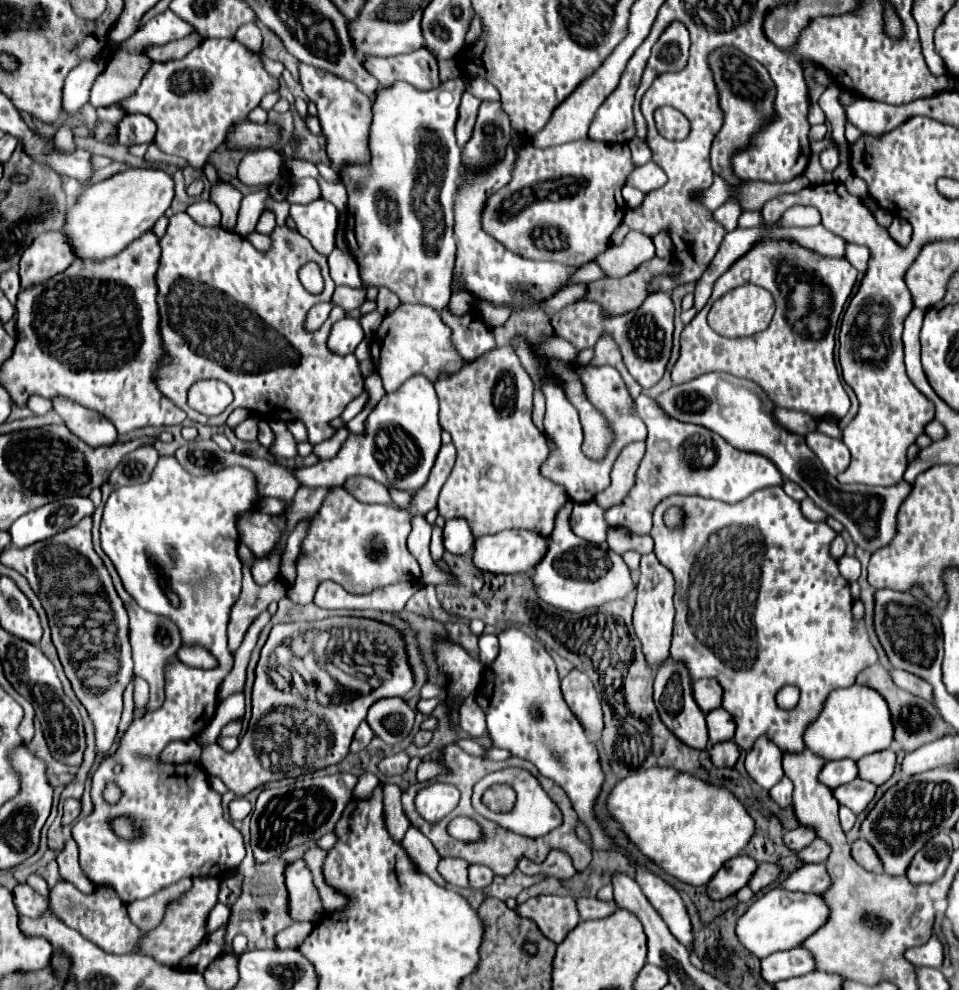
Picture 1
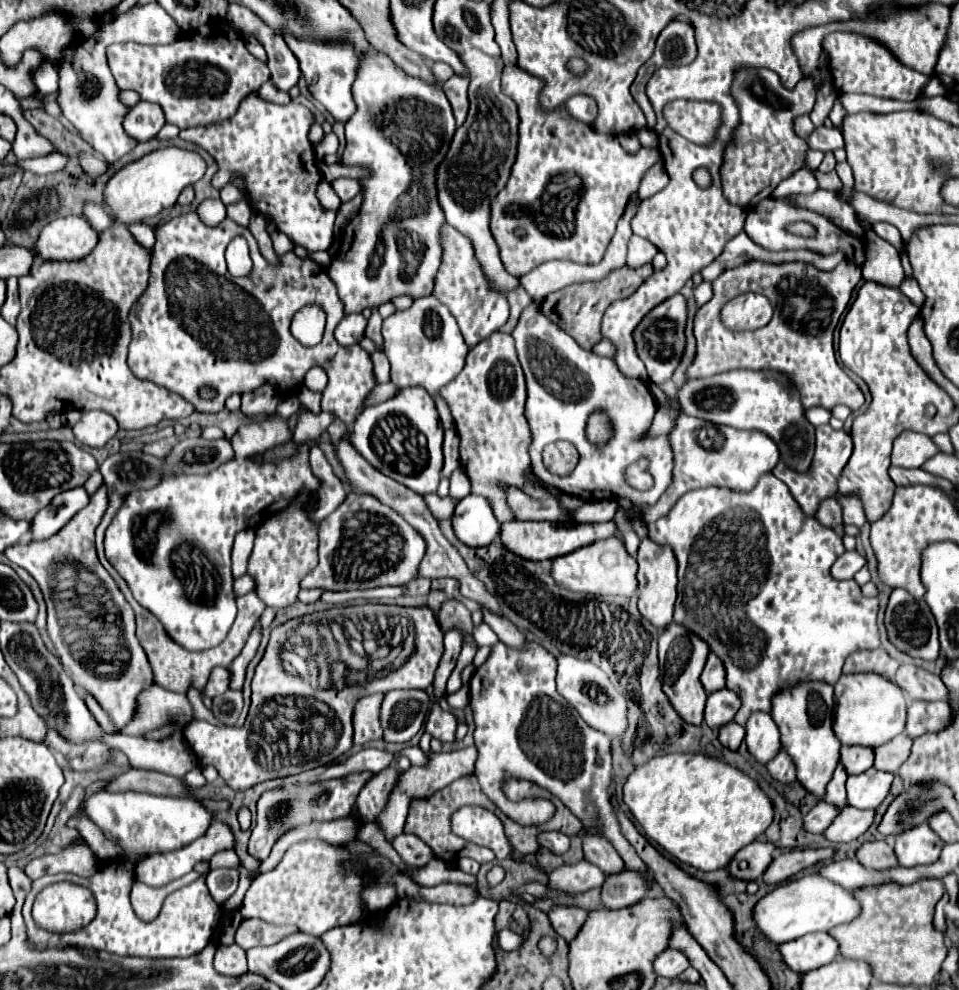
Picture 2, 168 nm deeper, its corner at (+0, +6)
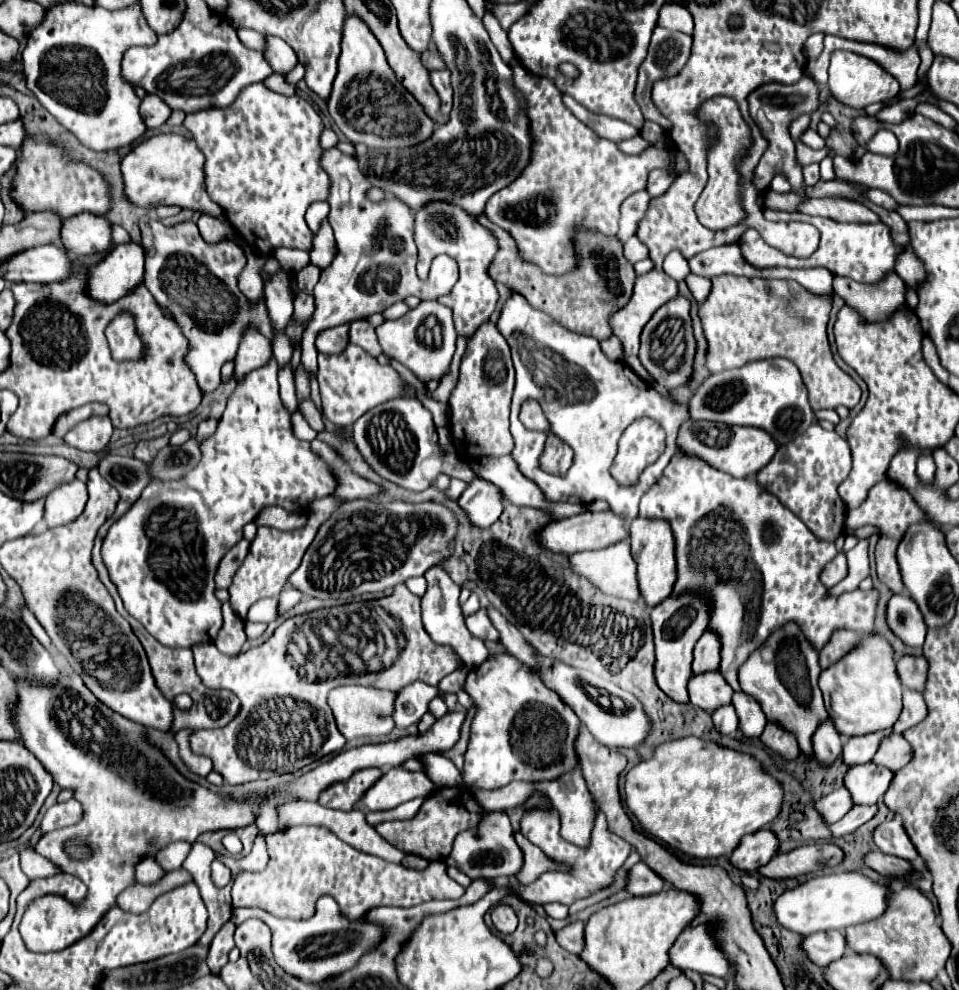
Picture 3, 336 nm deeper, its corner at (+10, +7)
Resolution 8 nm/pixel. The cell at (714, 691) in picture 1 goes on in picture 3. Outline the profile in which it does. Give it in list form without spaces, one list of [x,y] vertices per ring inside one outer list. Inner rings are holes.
[[[705,631],[695,645],[695,661],[693,673],[707,673],[719,669],[719,637],[715,633]]]

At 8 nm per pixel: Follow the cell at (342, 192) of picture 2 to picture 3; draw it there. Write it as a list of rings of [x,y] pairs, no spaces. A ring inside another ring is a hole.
[[[325,219],[313,239],[313,249],[309,251],[311,263],[317,267],[327,267],[333,257],[335,257],[335,239],[333,239],[333,229],[329,225],[329,219]]]

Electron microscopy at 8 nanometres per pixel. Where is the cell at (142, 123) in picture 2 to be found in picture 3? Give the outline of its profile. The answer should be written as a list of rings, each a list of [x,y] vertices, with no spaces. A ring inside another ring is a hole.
[[[145,95],[145,99],[141,101],[141,107],[139,107],[139,115],[141,115],[143,123],[147,125],[147,129],[157,129],[159,125],[163,125],[169,119],[171,109],[167,109],[167,105],[159,97]]]

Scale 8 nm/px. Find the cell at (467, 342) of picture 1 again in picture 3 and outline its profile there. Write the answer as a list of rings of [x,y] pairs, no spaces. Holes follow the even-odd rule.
[[[435,201],[431,205],[425,205],[417,215],[415,215],[415,243],[419,249],[419,265],[417,273],[425,281],[429,275],[431,261],[437,255],[449,255],[457,259],[459,263],[459,281],[451,289],[449,295],[439,297],[437,301],[441,305],[447,305],[453,311],[453,321],[455,321],[455,331],[461,337],[471,337],[479,325],[489,321],[491,313],[497,307],[499,301],[499,291],[495,287],[495,281],[489,277],[489,263],[493,261],[495,255],[495,239],[487,229],[483,229],[473,217],[467,217],[461,209],[455,209],[455,205],[447,205],[441,201]]]

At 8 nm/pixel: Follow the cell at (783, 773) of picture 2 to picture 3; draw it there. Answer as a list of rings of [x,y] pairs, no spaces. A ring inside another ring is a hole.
[[[777,725],[765,727],[761,735],[761,743],[767,745],[773,753],[777,753],[785,761],[795,761],[799,757],[799,747],[795,737],[791,737],[791,733],[783,733],[783,729],[779,729]]]

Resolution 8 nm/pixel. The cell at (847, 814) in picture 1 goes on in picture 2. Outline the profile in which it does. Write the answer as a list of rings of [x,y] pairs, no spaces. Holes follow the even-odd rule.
[[[841,762],[837,764],[835,772],[833,772],[833,778],[831,782],[827,784],[827,794],[825,794],[825,800],[843,808],[847,804],[847,796],[845,796],[845,780],[847,780],[847,774],[845,774],[845,768],[841,766]]]

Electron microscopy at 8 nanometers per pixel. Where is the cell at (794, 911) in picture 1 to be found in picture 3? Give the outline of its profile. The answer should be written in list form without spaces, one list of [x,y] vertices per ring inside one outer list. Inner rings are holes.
[[[857,873],[821,875],[801,885],[795,885],[793,889],[787,889],[783,895],[779,895],[773,903],[773,915],[783,929],[799,935],[829,929],[843,931],[849,925],[857,925],[879,917],[885,909],[887,891],[889,891],[887,887],[875,885],[871,879]]]

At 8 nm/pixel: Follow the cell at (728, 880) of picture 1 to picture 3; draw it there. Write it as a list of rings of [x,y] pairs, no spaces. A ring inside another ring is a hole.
[[[761,829],[751,837],[743,837],[735,853],[731,853],[729,863],[739,871],[755,871],[777,853],[777,847],[779,847],[777,837],[769,829]]]

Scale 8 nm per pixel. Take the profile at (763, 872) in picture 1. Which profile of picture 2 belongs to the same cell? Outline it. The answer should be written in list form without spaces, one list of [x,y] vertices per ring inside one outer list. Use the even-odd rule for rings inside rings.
[[[807,848],[807,850],[793,850],[793,852],[777,854],[773,862],[769,864],[769,870],[765,870],[763,880],[769,884],[779,884],[817,862],[833,858],[835,852],[837,852],[835,848],[817,848],[817,850]]]

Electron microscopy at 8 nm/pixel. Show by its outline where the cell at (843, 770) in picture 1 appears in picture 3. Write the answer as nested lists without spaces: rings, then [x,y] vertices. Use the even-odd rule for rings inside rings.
[[[891,729],[883,731],[883,733],[871,733],[867,737],[851,737],[845,745],[843,745],[843,763],[845,765],[861,765],[861,763],[869,763],[879,747],[879,741],[891,733]]]

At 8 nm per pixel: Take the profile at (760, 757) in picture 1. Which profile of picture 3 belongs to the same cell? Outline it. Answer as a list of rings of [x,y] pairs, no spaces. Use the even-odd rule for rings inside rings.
[[[735,693],[733,707],[737,711],[739,729],[743,731],[743,735],[749,739],[759,737],[767,725],[765,713],[759,709],[759,703],[753,697],[747,697],[745,693]]]

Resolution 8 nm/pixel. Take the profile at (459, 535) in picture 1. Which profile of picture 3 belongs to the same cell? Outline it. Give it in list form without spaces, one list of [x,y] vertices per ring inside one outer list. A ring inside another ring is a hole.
[[[485,479],[473,481],[457,503],[477,529],[491,527],[503,511],[503,495]]]

